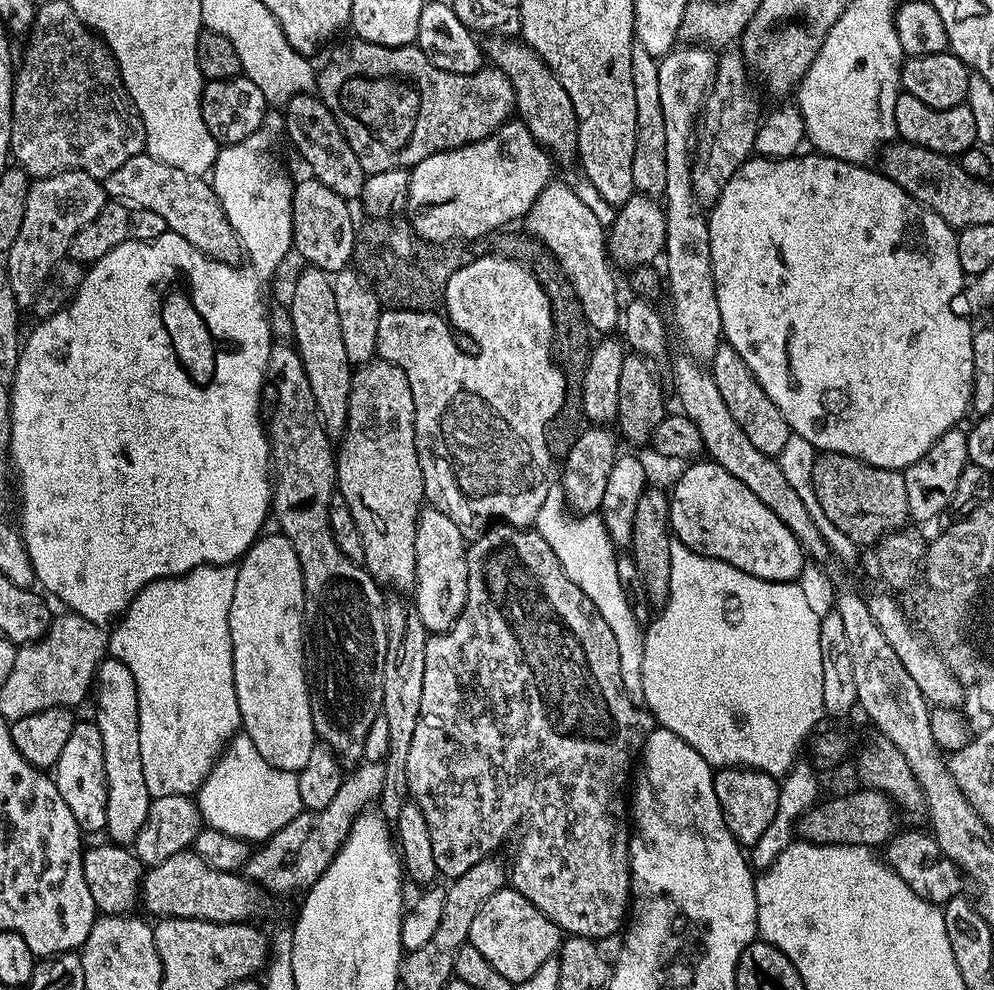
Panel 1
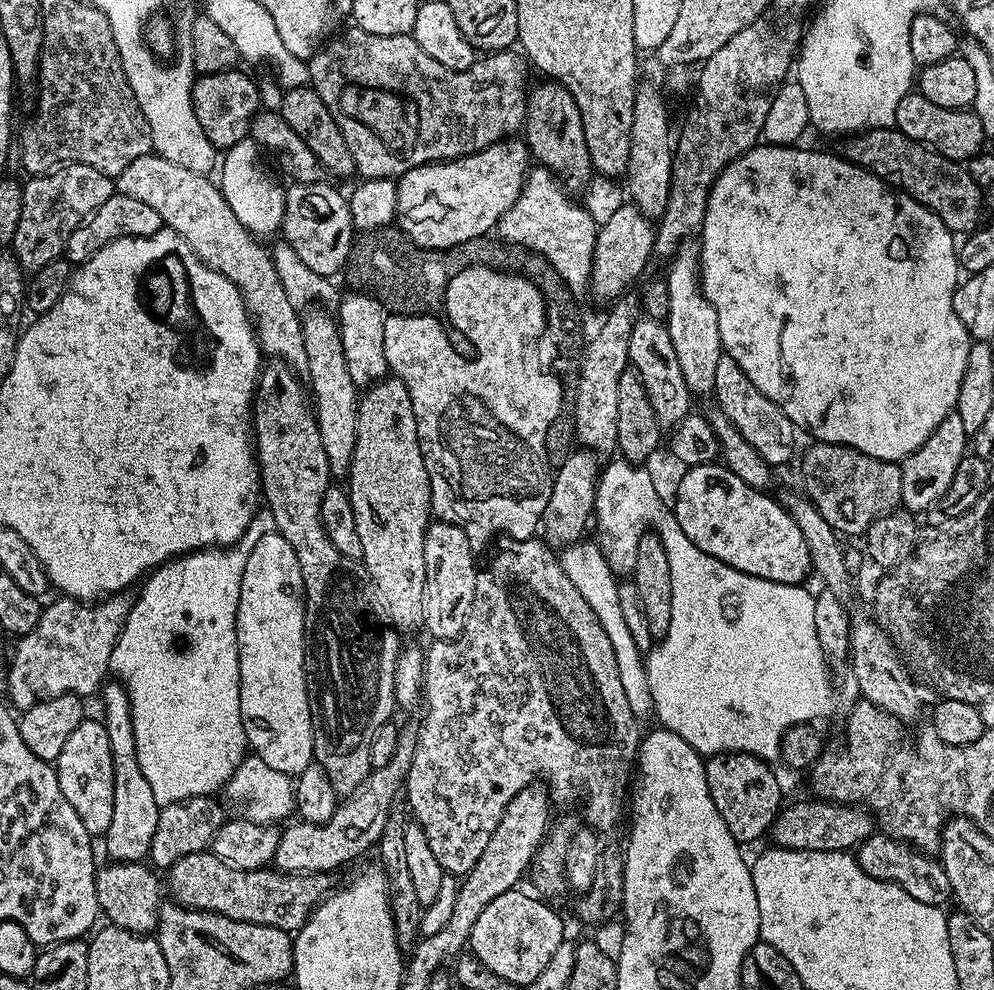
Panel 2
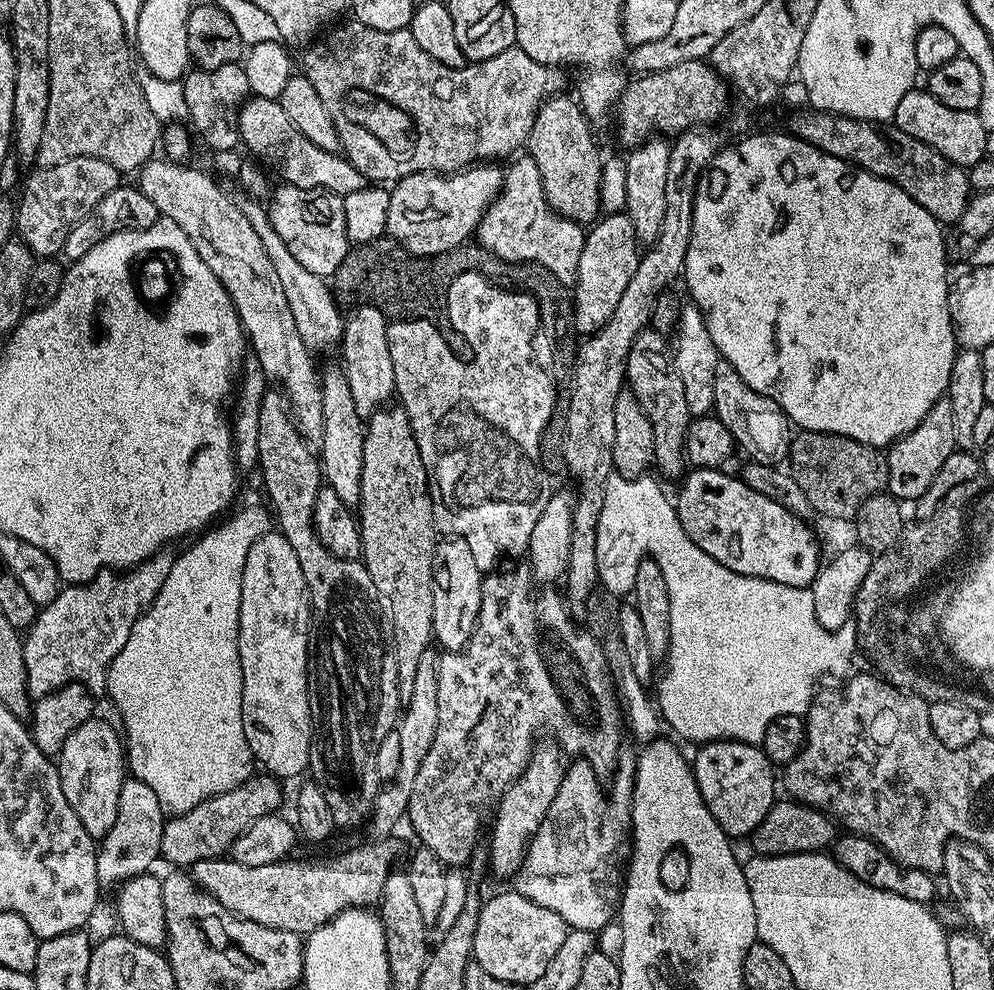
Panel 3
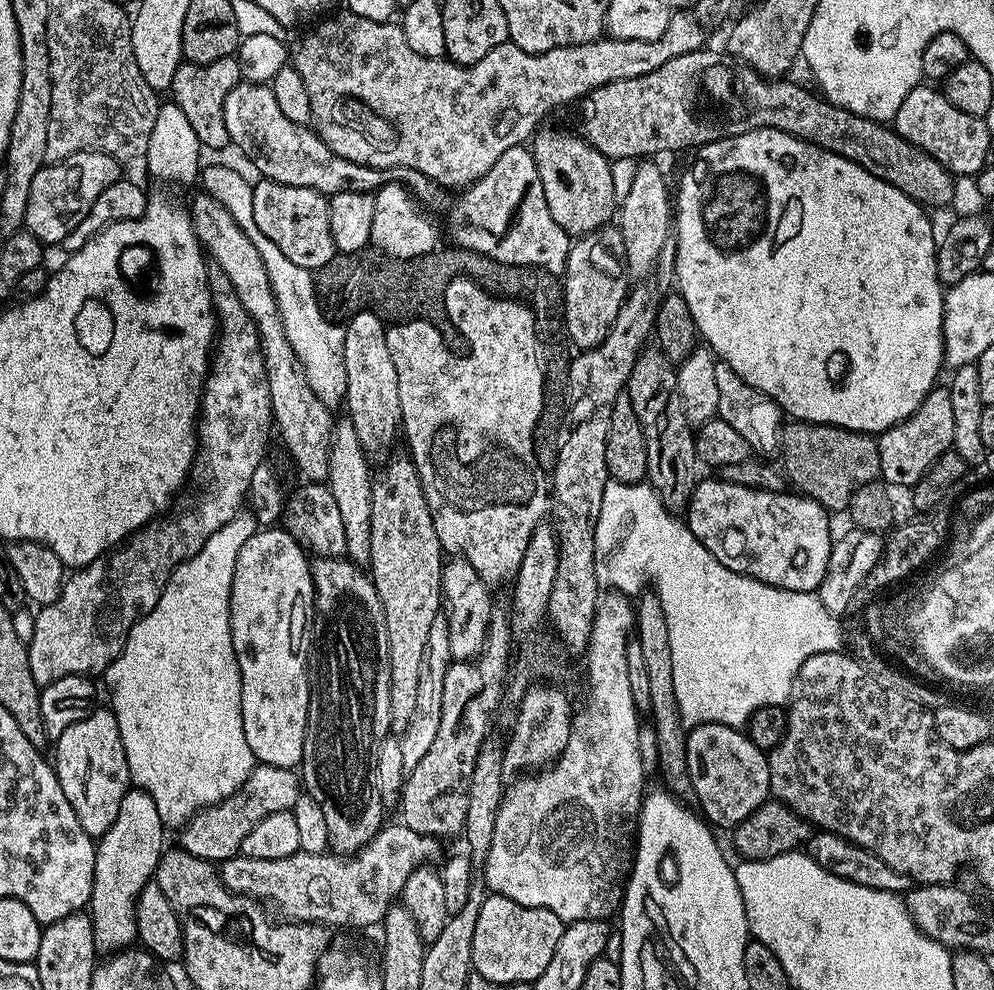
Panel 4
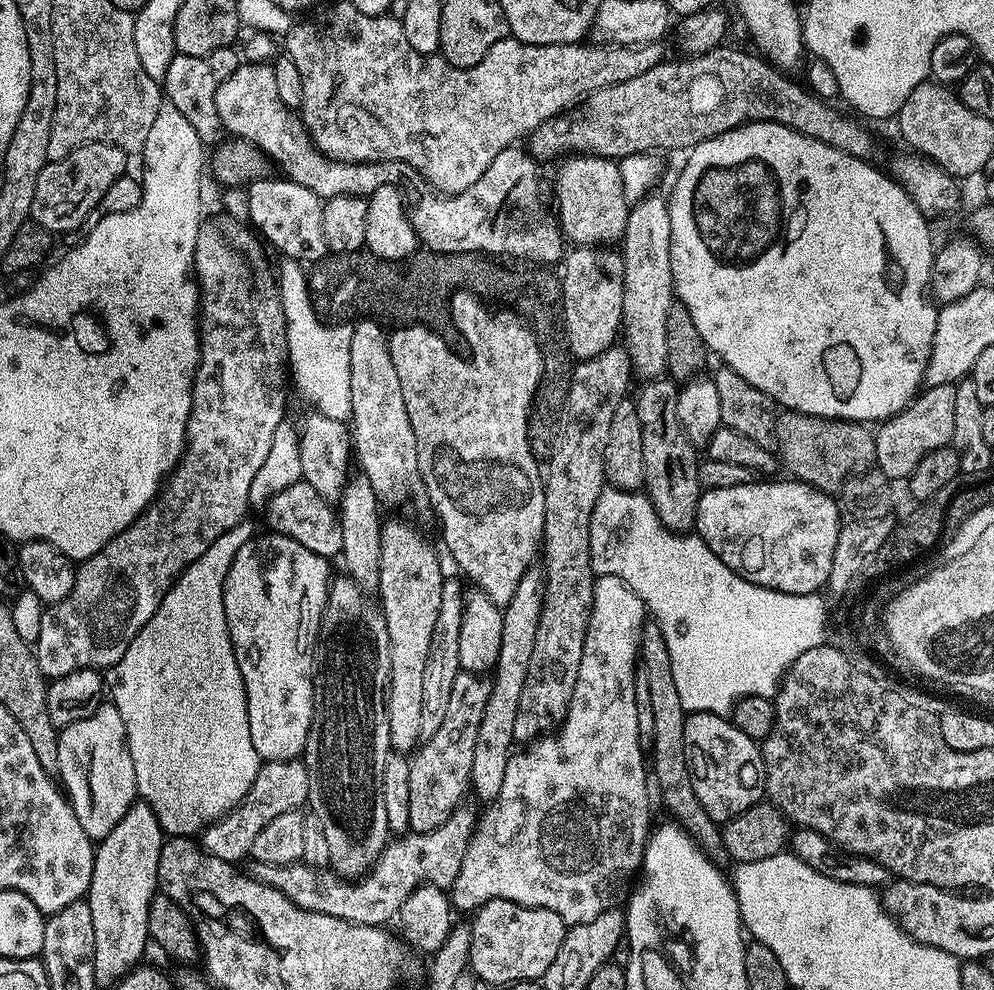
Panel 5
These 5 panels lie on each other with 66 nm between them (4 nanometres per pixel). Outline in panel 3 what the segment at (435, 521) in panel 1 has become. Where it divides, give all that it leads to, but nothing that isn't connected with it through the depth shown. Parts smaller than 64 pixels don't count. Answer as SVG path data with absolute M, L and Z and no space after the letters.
M459 538L441 539L436 545L434 558L434 622L432 635L435 643L444 652L459 652L466 647L472 632L476 629L480 607L482 606L482 582L478 562L474 562L474 553L470 546Z

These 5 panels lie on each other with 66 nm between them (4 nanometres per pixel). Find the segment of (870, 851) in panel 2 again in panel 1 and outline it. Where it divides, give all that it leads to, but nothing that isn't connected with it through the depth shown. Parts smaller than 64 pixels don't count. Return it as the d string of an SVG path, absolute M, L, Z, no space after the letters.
M897 831L896 835L883 845L882 859L887 867L894 869L898 874L901 884L914 890L917 900L925 900L933 906L943 906L950 898L965 891L966 877L959 865L942 852L934 836L927 831L924 832Z

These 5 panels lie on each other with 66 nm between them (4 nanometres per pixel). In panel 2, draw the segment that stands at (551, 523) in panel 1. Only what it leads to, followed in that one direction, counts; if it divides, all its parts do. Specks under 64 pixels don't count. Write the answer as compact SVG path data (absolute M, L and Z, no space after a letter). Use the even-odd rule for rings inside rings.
M577 542L563 549L559 562L565 574L578 586L578 594L586 598L590 610L598 614L598 622L602 622L602 630L610 637L610 647L614 649L614 658L618 661L618 678L622 681L622 691L626 693L626 702L630 710L634 710L637 720L647 722L654 716L654 694L650 694L650 682L644 669L646 660L634 644L634 637L626 626L621 607L618 606L618 576L607 565L606 558L599 543L584 544ZM564 554L564 556L563 556Z

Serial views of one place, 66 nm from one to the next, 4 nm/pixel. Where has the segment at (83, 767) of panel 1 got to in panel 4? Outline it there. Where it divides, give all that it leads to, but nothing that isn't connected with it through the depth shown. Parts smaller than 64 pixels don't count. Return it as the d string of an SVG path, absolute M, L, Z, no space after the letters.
M100 706L97 707L94 711L92 711L89 716L86 718L82 718L82 722L80 722L80 726L70 726L66 730L62 730L62 734L56 741L54 741L54 748L56 748L56 758L54 759L54 767L56 772L62 772L62 778L66 778L66 768L72 768L72 766L66 766L66 762L70 760L74 760L74 754L76 754L76 748L78 750L88 750L88 764L86 764L86 776L84 776L84 810L80 810L82 812L82 816L76 816L78 818L78 822L82 826L82 830L86 830L86 834L93 838L99 838L108 833L109 830L114 826L114 822L118 818L118 806L122 806L122 798L128 791L130 791L130 777L128 774L128 763L126 762L126 758L124 757L124 747L122 746L122 734L118 730L118 722L116 721L116 715L112 713L107 707Z

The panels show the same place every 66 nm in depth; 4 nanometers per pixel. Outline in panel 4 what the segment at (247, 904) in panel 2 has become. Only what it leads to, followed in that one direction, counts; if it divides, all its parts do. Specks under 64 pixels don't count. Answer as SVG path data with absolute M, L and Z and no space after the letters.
M403 822L389 823L381 827L380 833L364 848L352 855L320 853L306 853L303 851L290 854L290 858L250 858L236 855L218 864L220 880L229 893L246 896L256 902L269 900L278 911L289 921L297 924L312 924L329 926L328 924L353 924L356 928L368 928L374 919L379 919L380 912L389 908L403 893L406 878L414 874L416 868L425 863L420 847L426 844L425 837L416 832L409 832Z

